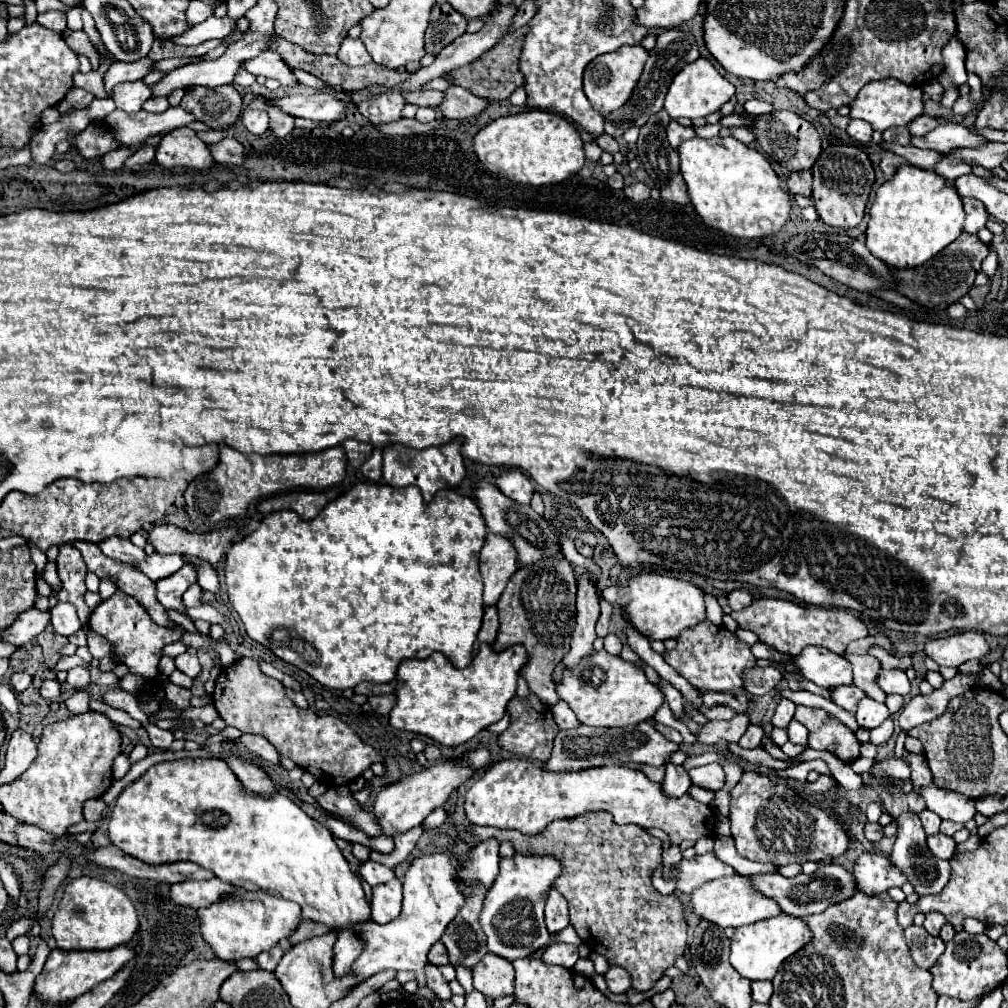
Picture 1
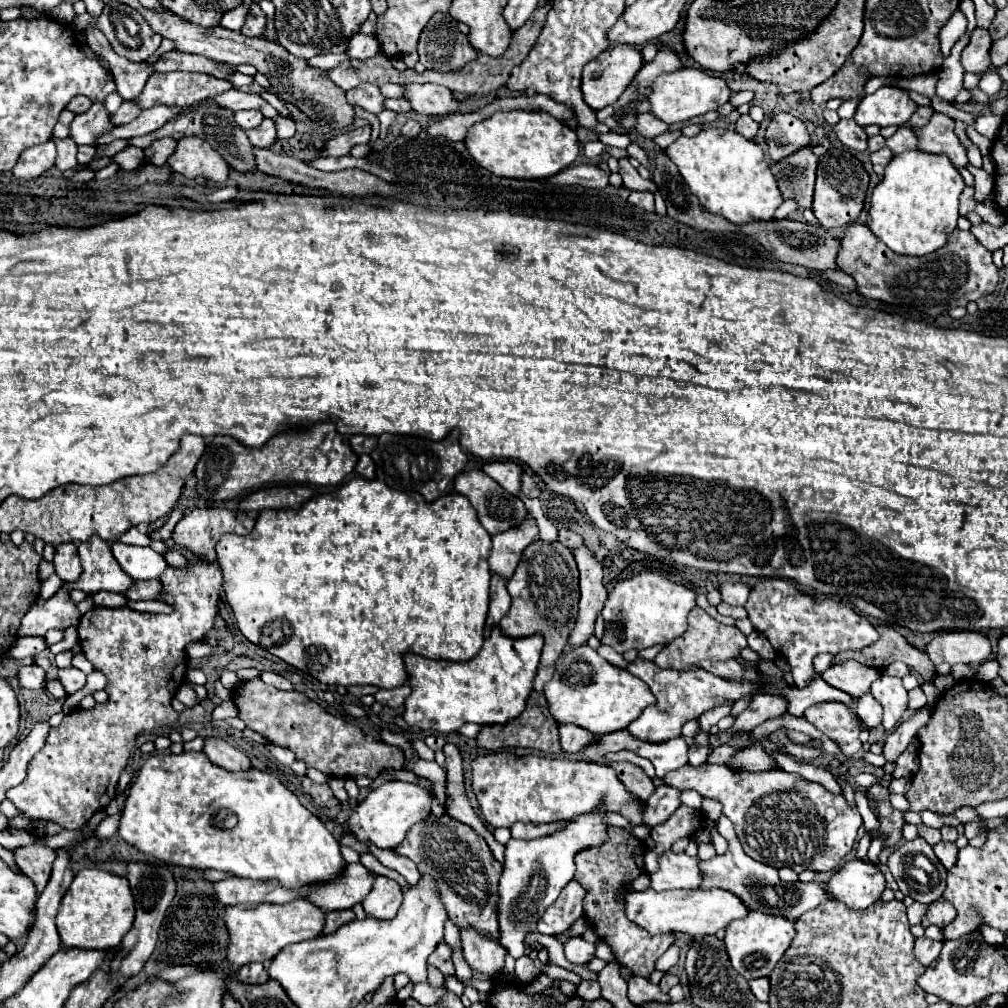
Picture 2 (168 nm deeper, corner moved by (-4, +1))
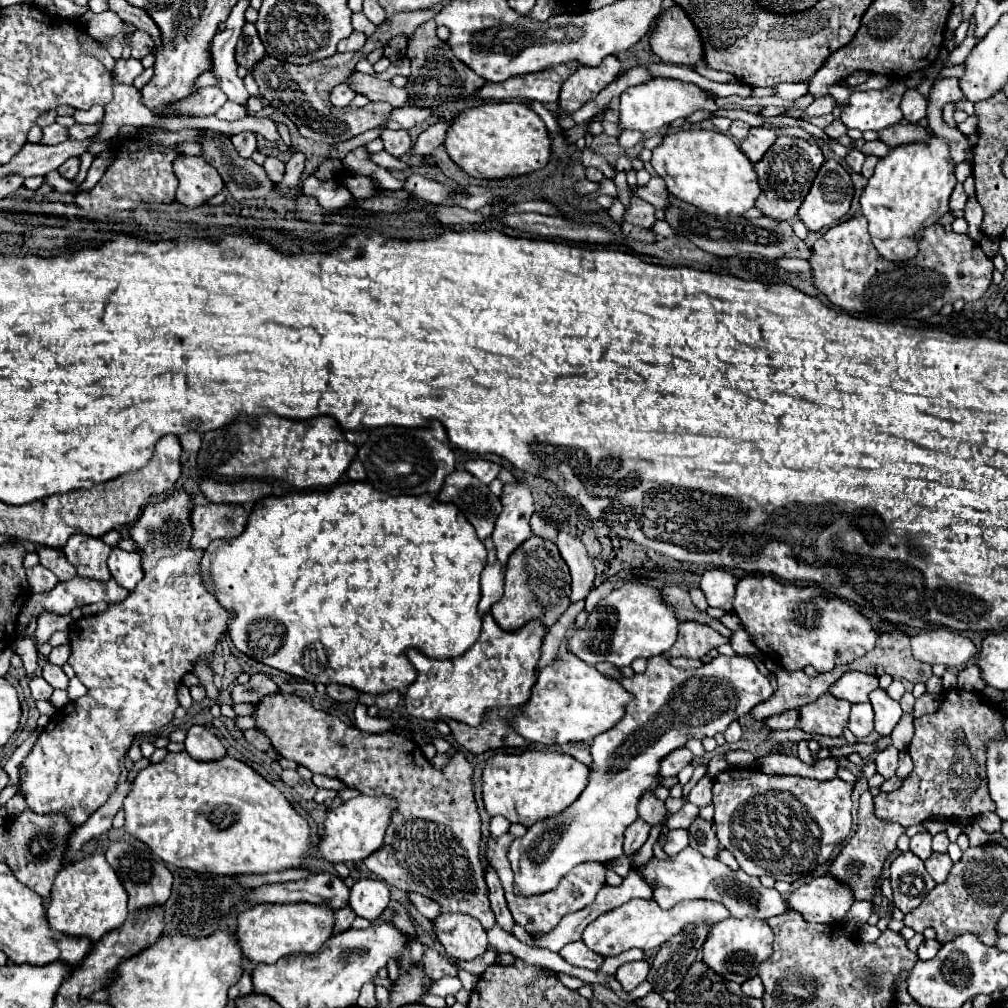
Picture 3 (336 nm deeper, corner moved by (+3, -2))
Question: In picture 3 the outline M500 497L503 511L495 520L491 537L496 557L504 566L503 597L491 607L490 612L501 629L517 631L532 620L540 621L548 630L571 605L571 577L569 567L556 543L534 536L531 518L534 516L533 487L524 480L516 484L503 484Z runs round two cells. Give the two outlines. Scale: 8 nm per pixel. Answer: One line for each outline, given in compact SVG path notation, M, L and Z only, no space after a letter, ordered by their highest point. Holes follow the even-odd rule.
M521 480L516 484L503 484L502 489L503 511L495 520L495 529L490 537L501 566L507 566L511 553L534 536L530 522L536 511L532 485L529 489L529 485Z
M539 536L529 537L521 543L504 566L503 597L490 612L501 629L517 631L532 620L540 621L548 630L571 605L571 577L569 567L556 543Z

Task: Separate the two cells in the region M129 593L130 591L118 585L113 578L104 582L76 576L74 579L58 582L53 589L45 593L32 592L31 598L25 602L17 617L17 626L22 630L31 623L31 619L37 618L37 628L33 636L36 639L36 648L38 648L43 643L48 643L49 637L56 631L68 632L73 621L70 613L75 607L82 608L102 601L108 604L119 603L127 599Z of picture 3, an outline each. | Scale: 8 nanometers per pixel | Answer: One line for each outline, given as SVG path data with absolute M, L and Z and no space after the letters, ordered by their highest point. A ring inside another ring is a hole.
M76 576L74 579L58 582L53 589L45 593L32 592L31 598L28 598L25 602L25 605L21 608L19 617L17 617L17 626L18 629L22 630L31 623L31 619L39 618L39 615L45 612L56 613L56 615L68 615L75 607L82 608L86 605L93 605L102 601L108 604L119 603L127 599L129 593L130 591L118 585L117 581L113 578L104 582Z
M43 613L37 618L37 628L35 629L34 637L36 639L36 648L43 643L48 643L49 637L53 633L68 632L72 625L71 614L68 615L56 615L56 613Z

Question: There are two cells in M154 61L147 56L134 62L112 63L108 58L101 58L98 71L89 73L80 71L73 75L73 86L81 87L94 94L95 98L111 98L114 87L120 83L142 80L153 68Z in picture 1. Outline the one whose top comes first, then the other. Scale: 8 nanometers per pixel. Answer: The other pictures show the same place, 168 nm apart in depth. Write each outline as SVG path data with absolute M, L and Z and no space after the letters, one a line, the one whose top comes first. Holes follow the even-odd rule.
M147 56L134 62L117 62L109 65L103 81L107 98L111 98L114 87L120 83L142 80L153 68L154 61Z
M101 58L101 67L98 71L91 70L89 73L81 73L80 71L73 75L73 86L81 87L85 91L94 94L95 98L107 98L105 93L103 77L111 65L111 60Z

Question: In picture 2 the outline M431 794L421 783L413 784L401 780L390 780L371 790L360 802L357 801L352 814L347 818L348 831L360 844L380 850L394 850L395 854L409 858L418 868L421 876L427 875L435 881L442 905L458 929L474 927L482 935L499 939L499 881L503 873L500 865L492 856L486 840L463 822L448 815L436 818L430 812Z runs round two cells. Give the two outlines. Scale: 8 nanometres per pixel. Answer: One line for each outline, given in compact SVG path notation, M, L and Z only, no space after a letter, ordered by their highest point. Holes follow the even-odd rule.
M390 780L371 790L347 818L348 831L360 844L380 850L395 850L406 837L408 829L430 815L431 794L421 783Z
M430 814L426 819L422 819L422 822L417 822L415 826L408 829L406 837L394 852L414 862L421 876L432 877L438 889L440 901L442 901L448 916L458 929L474 927L486 937L499 939L499 881L503 873L503 865L500 865L494 859L488 843L480 834L474 832L467 824L448 815L436 818L436 816Z

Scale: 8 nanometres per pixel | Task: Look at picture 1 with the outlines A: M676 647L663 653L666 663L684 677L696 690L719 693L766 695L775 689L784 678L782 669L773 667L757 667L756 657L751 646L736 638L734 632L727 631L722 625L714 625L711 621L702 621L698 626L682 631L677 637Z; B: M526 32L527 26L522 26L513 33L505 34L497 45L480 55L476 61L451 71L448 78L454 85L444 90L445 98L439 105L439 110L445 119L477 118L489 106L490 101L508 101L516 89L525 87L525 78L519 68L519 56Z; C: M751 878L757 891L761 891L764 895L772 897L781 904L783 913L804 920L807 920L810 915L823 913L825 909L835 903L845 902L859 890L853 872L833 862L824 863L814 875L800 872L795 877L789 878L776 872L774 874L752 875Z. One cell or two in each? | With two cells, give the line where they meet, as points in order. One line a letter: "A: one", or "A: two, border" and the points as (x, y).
A: two, border (755, 666), (750, 667), (742, 676), (745, 691)
B: two, border (454, 84), (468, 88), (477, 96), (486, 98), (489, 101)
C: one

